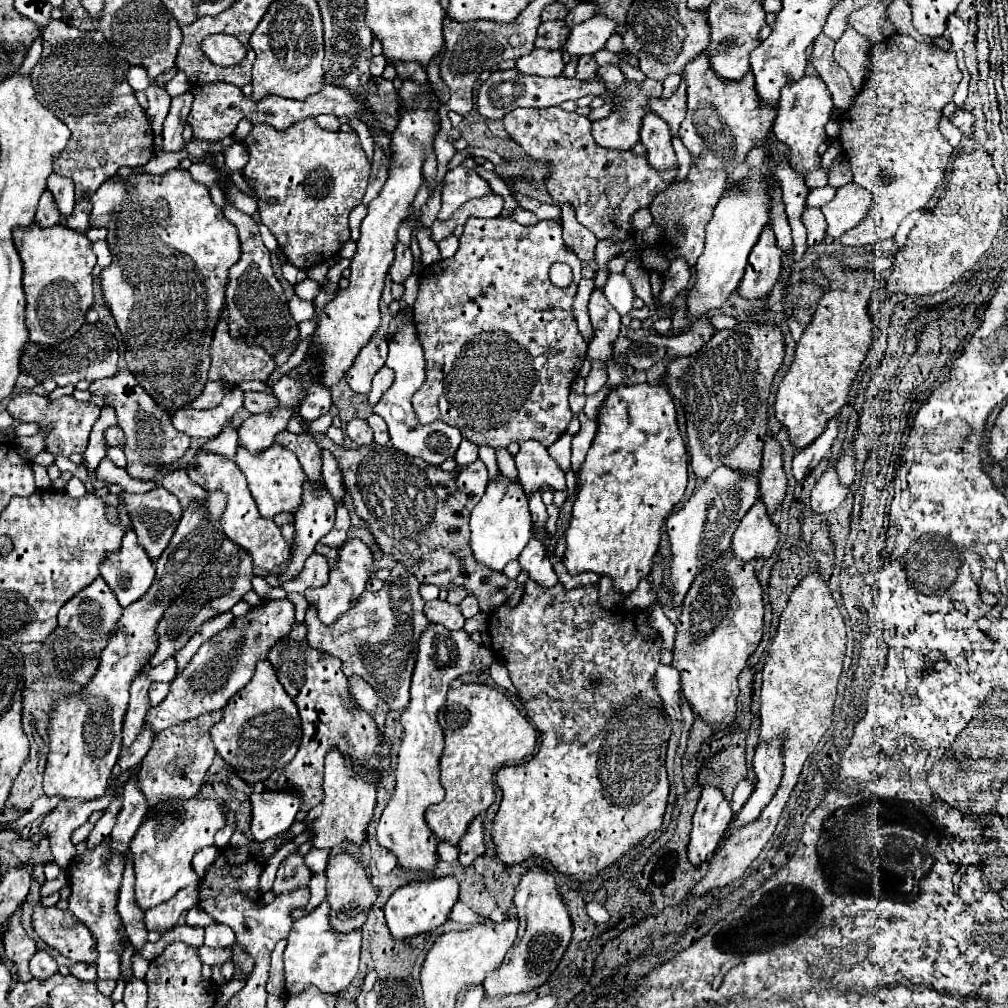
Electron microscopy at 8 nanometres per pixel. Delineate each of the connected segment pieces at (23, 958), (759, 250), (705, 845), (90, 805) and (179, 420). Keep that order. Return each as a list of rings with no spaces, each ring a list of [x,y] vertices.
[[[17,908],[5,928],[3,934],[3,946],[5,946],[5,956],[17,964],[17,974],[21,982],[29,982],[33,976],[29,972],[29,960],[31,954],[35,954],[37,946],[35,940],[27,936],[23,922],[21,922],[23,908]]]
[[[767,224],[749,254],[745,276],[739,282],[739,294],[751,300],[767,296],[779,278],[781,256],[783,250],[777,246],[775,234]]]
[[[705,786],[693,814],[691,840],[687,846],[687,856],[693,866],[699,866],[717,850],[717,844],[729,828],[731,818],[733,810],[723,792],[715,790],[715,786]]]
[[[111,792],[107,796],[99,798],[99,802],[67,802],[61,800],[57,808],[53,808],[47,816],[41,820],[41,832],[47,836],[51,844],[53,856],[57,856],[57,866],[67,868],[67,862],[75,856],[75,846],[71,844],[71,834],[77,830],[81,824],[87,822],[89,814],[95,810],[103,810],[107,806],[107,798],[111,798]]]
[[[235,388],[231,390],[223,402],[211,410],[195,410],[195,408],[185,408],[173,414],[173,426],[177,430],[185,430],[187,436],[191,438],[201,438],[201,436],[217,436],[225,422],[241,408],[243,404],[243,390]]]

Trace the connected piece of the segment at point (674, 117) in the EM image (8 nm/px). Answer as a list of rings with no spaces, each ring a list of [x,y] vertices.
[[[682,80],[677,90],[675,90],[675,94],[669,99],[651,99],[649,105],[655,114],[671,126],[671,134],[677,134],[679,124],[683,122],[685,110],[687,110],[687,84],[685,80]]]

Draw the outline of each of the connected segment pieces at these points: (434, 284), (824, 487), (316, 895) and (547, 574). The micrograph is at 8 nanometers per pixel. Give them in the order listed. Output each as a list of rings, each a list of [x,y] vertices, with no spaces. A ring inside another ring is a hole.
[[[471,216],[465,224],[463,236],[459,238],[459,250],[455,252],[455,256],[451,256],[447,260],[439,260],[439,262],[421,270],[419,296],[417,296],[417,302],[413,306],[413,322],[415,322],[419,342],[421,342],[423,352],[425,352],[425,376],[427,378],[425,378],[423,386],[419,388],[419,392],[411,400],[419,422],[421,424],[429,424],[435,420],[447,422],[447,424],[459,428],[463,438],[471,440],[473,444],[487,444],[493,448],[507,448],[509,442],[513,442],[513,440],[523,442],[527,438],[535,438],[535,440],[543,442],[545,446],[551,446],[567,430],[567,424],[573,418],[573,412],[571,412],[569,402],[567,402],[569,386],[577,378],[579,368],[583,366],[583,360],[587,358],[587,342],[579,334],[579,330],[575,326],[573,310],[571,310],[579,280],[581,280],[581,260],[577,258],[577,254],[567,252],[563,238],[561,238],[561,224],[557,220],[539,220],[535,226],[521,226],[515,220],[501,218],[501,216],[499,218],[475,218],[475,216]],[[553,262],[565,262],[573,268],[571,286],[557,288],[549,282],[547,272],[549,272],[549,266]]]
[[[831,466],[831,468],[827,468],[827,472],[819,478],[815,488],[811,490],[811,510],[815,514],[831,512],[831,510],[835,510],[843,502],[845,494],[847,494],[847,488],[843,488],[839,484],[837,472]]]
[[[313,874],[311,882],[309,882],[309,890],[311,890],[311,898],[305,910],[297,910],[297,918],[305,916],[309,910],[313,910],[315,906],[319,906],[325,900],[325,882],[327,882],[327,874]]]
[[[531,536],[531,540],[527,542],[527,546],[523,548],[523,552],[519,554],[519,564],[523,570],[529,572],[531,580],[537,580],[545,586],[553,586],[557,582],[557,576],[553,572],[553,566],[545,554],[545,548],[539,540],[535,540]]]

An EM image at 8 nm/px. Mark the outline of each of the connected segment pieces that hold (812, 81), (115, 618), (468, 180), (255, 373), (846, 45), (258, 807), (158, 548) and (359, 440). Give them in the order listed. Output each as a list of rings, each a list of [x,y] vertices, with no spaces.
[[[803,76],[799,82],[783,88],[773,132],[777,140],[785,142],[791,148],[789,162],[797,166],[797,172],[805,174],[807,170],[817,168],[821,164],[817,148],[827,138],[825,124],[829,122],[831,114],[833,114],[833,98],[821,76]]]
[[[97,578],[95,582],[91,582],[91,586],[87,586],[87,590],[81,590],[79,594],[75,594],[75,598],[71,598],[59,610],[59,626],[73,632],[81,640],[89,640],[89,642],[109,640],[109,636],[115,634],[117,630],[121,612],[123,608],[119,606],[115,594],[111,594],[111,588],[103,582],[103,578]]]
[[[457,166],[445,174],[443,202],[441,202],[441,212],[437,218],[447,220],[467,200],[471,200],[475,196],[485,196],[489,192],[491,192],[491,188],[489,188],[487,180],[483,180],[475,170]]]
[[[221,318],[215,328],[211,358],[209,380],[229,380],[235,384],[245,380],[267,380],[275,368],[273,358],[263,348],[243,340],[233,340],[225,318]]]
[[[847,28],[835,44],[833,58],[837,66],[849,74],[853,88],[867,88],[867,80],[871,78],[871,42],[865,36]]]
[[[265,790],[261,794],[251,794],[253,838],[263,842],[287,830],[293,824],[299,806],[301,796],[295,790]]]
[[[155,488],[151,492],[145,492],[145,494],[129,494],[129,492],[123,492],[121,498],[119,498],[119,504],[127,510],[127,516],[131,520],[131,526],[137,534],[137,540],[139,540],[139,546],[143,546],[149,554],[149,558],[155,562],[163,550],[167,548],[173,532],[175,532],[175,526],[179,524],[179,518],[183,514],[183,508],[179,504],[179,500],[175,496],[171,496],[165,488]]]
[[[353,418],[347,424],[347,436],[359,446],[367,446],[373,442],[373,434],[371,434],[369,424],[365,420],[359,420],[359,418]]]

